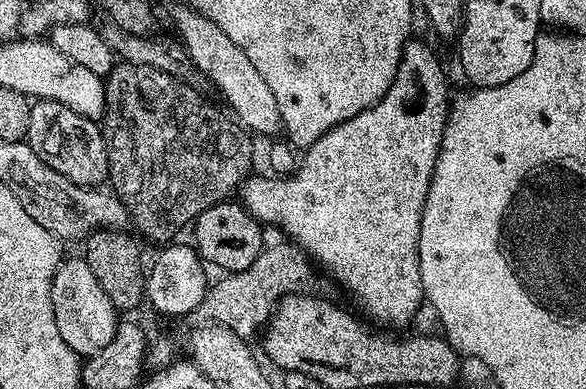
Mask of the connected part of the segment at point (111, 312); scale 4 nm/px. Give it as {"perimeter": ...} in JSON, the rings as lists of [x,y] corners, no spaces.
{"perimeter":[[[86,259],[63,260],[53,278],[52,304],[61,337],[81,358],[96,356],[102,348],[109,346],[109,342],[113,342],[117,310],[113,302],[109,302],[109,294],[101,290],[101,282],[97,282],[93,270],[89,270]]]}

